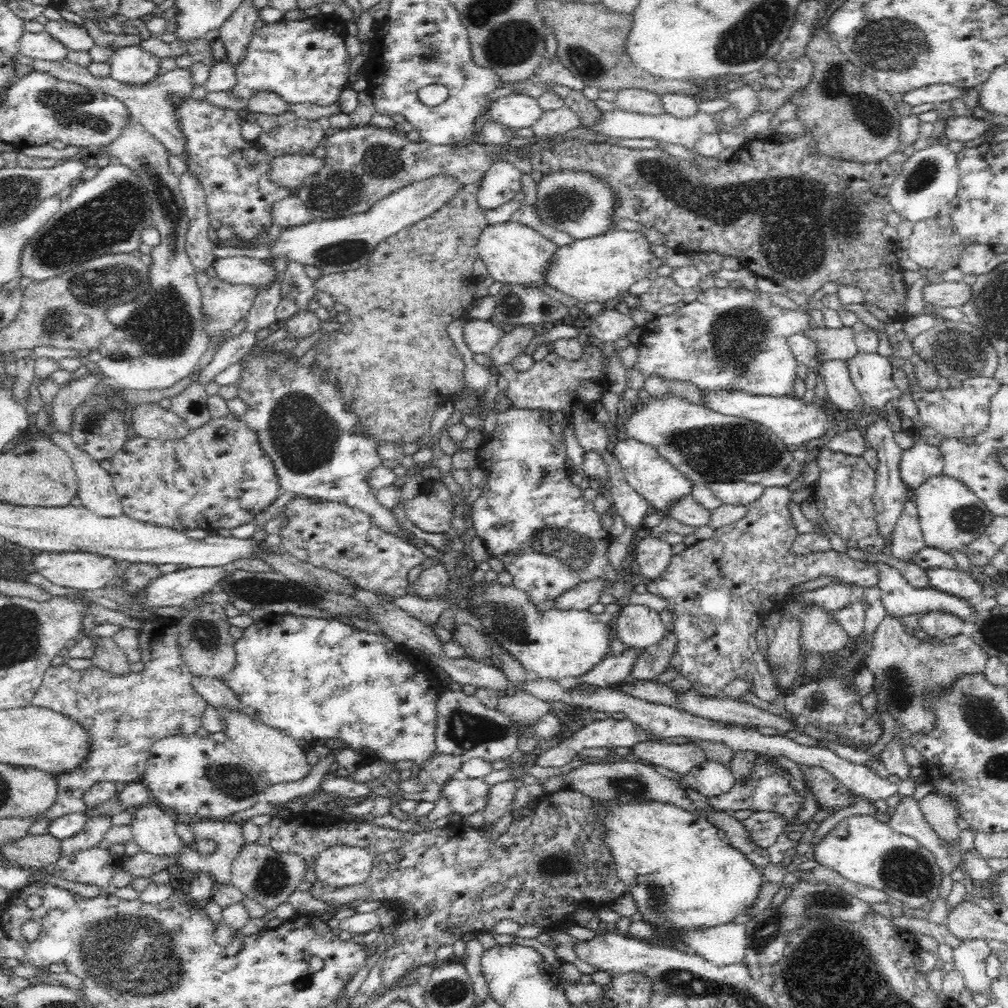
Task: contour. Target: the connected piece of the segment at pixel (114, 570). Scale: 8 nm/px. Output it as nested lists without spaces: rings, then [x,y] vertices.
[[[40,552],[35,555],[32,564],[35,566],[38,574],[46,577],[50,582],[58,586],[66,586],[68,588],[76,588],[76,590],[92,590],[106,587],[112,582],[112,579],[121,574],[118,568],[117,560],[92,554],[89,552]]]

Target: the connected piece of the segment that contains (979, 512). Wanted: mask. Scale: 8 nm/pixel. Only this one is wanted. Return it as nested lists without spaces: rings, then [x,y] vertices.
[[[931,476],[916,490],[911,492],[919,515],[919,526],[927,547],[932,547],[950,554],[954,551],[963,551],[965,546],[976,540],[988,524],[991,524],[993,515],[986,508],[983,500],[976,496],[972,488],[956,477]]]

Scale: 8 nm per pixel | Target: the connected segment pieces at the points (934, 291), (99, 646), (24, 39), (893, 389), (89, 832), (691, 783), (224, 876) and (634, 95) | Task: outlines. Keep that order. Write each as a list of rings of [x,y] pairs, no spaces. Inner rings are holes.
[[[938,278],[928,282],[922,289],[926,304],[961,309],[971,297],[971,285],[961,281],[944,281]]]
[[[92,633],[92,639],[96,641],[96,653],[92,665],[104,669],[111,675],[116,674],[126,677],[130,671],[131,662],[128,656],[117,646],[111,637],[99,637]]]
[[[42,31],[38,34],[24,32],[18,44],[18,50],[24,56],[34,60],[51,60],[52,62],[64,63],[69,48]]]
[[[858,352],[846,361],[854,387],[868,409],[882,411],[889,401],[897,401],[904,392],[898,390],[893,375],[892,358],[879,353]]]
[[[111,816],[87,817],[84,828],[78,832],[77,836],[61,841],[61,856],[68,856],[68,854],[76,854],[76,852],[82,852],[82,850],[98,847],[111,826]]]
[[[708,759],[691,768],[683,777],[689,787],[708,798],[726,794],[735,784],[727,765]]]
[[[201,820],[197,823],[176,823],[174,826],[174,831],[177,836],[183,842],[183,847],[179,851],[179,871],[188,872],[208,872],[213,876],[216,883],[219,884],[231,884],[232,885],[232,872],[231,867],[233,861],[238,857],[240,850],[245,846],[245,839],[242,834],[242,827],[240,822],[234,823],[233,821],[212,821],[212,820]],[[202,838],[210,840],[216,843],[215,852],[208,855],[201,855],[197,853],[189,846],[189,843],[193,840],[202,840]]]
[[[625,88],[617,91],[616,108],[636,114],[658,116],[664,114],[660,95],[654,91],[639,88]]]

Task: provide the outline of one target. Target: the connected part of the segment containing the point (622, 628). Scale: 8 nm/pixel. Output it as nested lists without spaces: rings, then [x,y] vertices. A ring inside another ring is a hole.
[[[622,602],[612,629],[613,636],[618,637],[622,644],[639,650],[658,644],[666,633],[658,611],[629,602]]]

